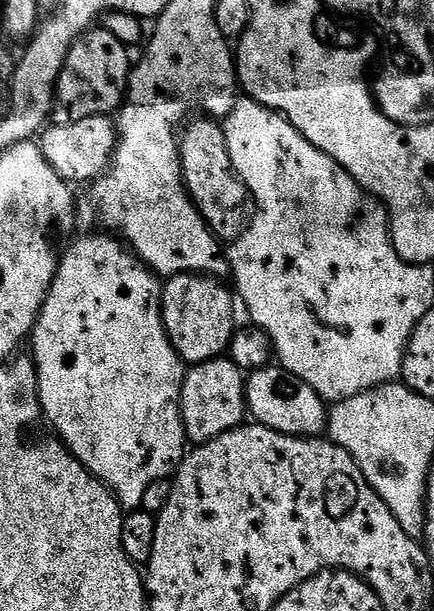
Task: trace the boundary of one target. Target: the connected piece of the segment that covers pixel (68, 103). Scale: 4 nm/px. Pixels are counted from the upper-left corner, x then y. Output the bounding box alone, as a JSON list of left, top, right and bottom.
[55,28,129,125]

